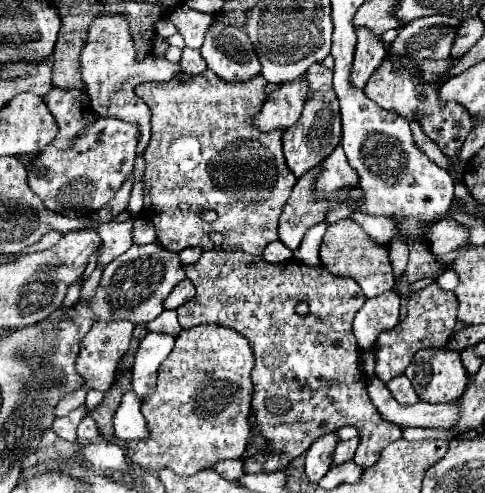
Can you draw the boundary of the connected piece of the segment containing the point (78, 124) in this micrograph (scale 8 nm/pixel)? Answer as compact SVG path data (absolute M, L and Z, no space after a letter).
M54 86L42 96L42 100L58 124L58 134L52 144L62 150L68 148L88 126L92 126L92 122L96 122L88 94L82 90L62 90Z

